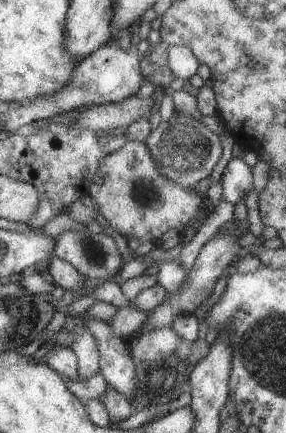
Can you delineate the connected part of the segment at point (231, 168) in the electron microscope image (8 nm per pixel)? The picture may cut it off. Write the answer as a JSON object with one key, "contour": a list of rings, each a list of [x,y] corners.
{"contour":[[[233,156],[222,174],[222,199],[231,205],[246,199],[252,189],[253,173],[243,158]]]}

